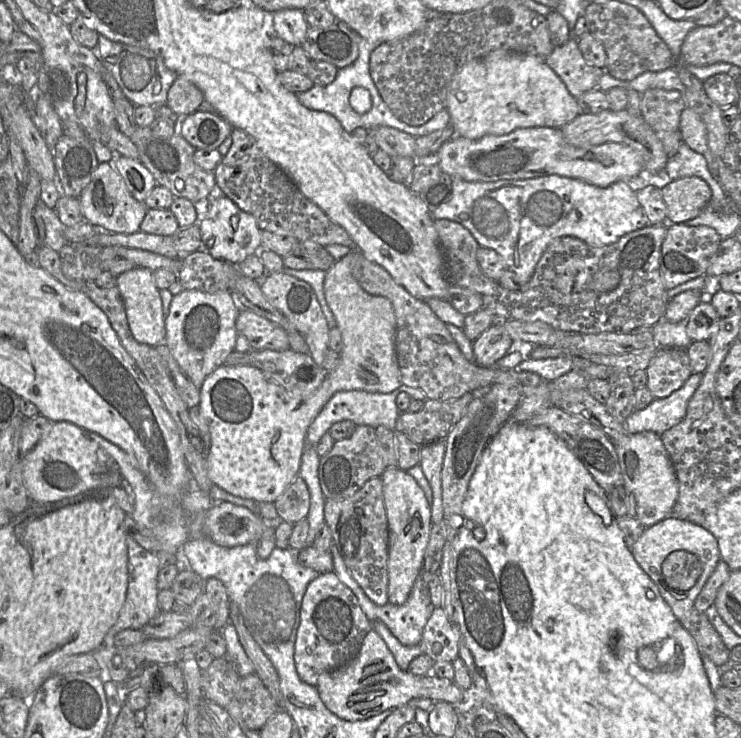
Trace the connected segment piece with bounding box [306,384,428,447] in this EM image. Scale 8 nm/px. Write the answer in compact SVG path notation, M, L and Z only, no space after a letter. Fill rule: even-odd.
M404 384L387 394L372 393L363 390L336 392L309 426L306 436L306 447L316 447L321 437L328 432L329 428L342 420L351 420L356 425L369 425L374 429L378 426L384 426L390 430L395 430L396 421L401 413L396 406L396 398L401 392L406 392L412 399L424 402L428 400L424 392Z

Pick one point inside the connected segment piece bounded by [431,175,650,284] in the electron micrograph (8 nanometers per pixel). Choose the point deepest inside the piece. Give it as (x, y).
(518, 219)

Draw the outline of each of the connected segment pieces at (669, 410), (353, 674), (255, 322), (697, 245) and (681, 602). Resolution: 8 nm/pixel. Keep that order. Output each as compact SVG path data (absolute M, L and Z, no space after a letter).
M693 373L678 390L665 398L654 398L644 409L633 411L624 421L629 434L652 431L662 435L686 415L687 405L698 388L703 373Z
M374 629L367 633L358 655L351 662L319 676L316 689L324 705L347 721L366 720L387 709L403 706L412 699L429 698L435 702L458 704L463 697L463 690L454 680L438 678L433 670L425 676L401 670L385 641Z
M240 309L235 327L238 335L243 335L254 351L289 349L289 340L285 330L249 309Z
M675 223L667 227L661 246L660 274L666 290L670 290L691 279L705 275L710 258L717 251L722 238L709 226L687 226Z
M672 515L647 527L631 551L678 620L695 608L695 600L721 559L717 539L710 531Z

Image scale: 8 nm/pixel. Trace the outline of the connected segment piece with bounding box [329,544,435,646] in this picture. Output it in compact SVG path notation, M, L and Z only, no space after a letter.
M334 544L329 548L329 552L333 557L333 571L339 580L356 596L362 611L371 622L382 621L401 644L405 646L415 646L422 642L424 627L435 608L431 602L428 587L423 580L423 568L417 576L409 597L404 604L394 605L388 602L384 606L378 606L367 597L363 589L353 579Z

